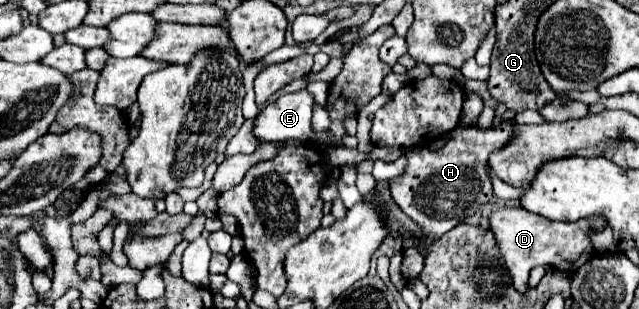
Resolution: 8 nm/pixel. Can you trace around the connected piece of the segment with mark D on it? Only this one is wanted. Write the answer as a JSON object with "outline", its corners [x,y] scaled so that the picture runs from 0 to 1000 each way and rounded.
{"outline":[[[786,670],[767,696],[767,741],[779,773],[782,819],[792,838],[792,864],[801,890],[804,929],[814,948],[826,942],[826,877],[833,877],[842,858],[861,858],[870,871],[901,877],[908,858],[923,845],[930,799],[920,773],[920,748],[942,741],[942,735],[945,735],[942,702],[920,702],[898,722],[861,715],[829,683],[820,683],[817,670]]]}

